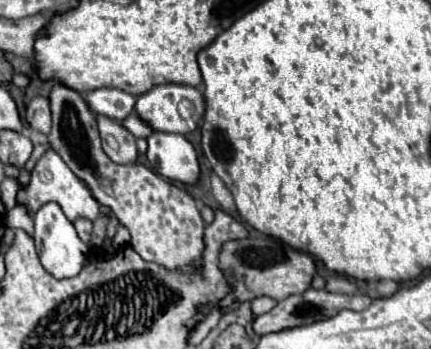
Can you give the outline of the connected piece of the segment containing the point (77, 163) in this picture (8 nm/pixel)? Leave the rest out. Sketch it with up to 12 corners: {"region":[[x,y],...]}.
{"region":[[55,83],[51,149],[169,269],[201,263],[193,197],[101,149],[83,95]]}

